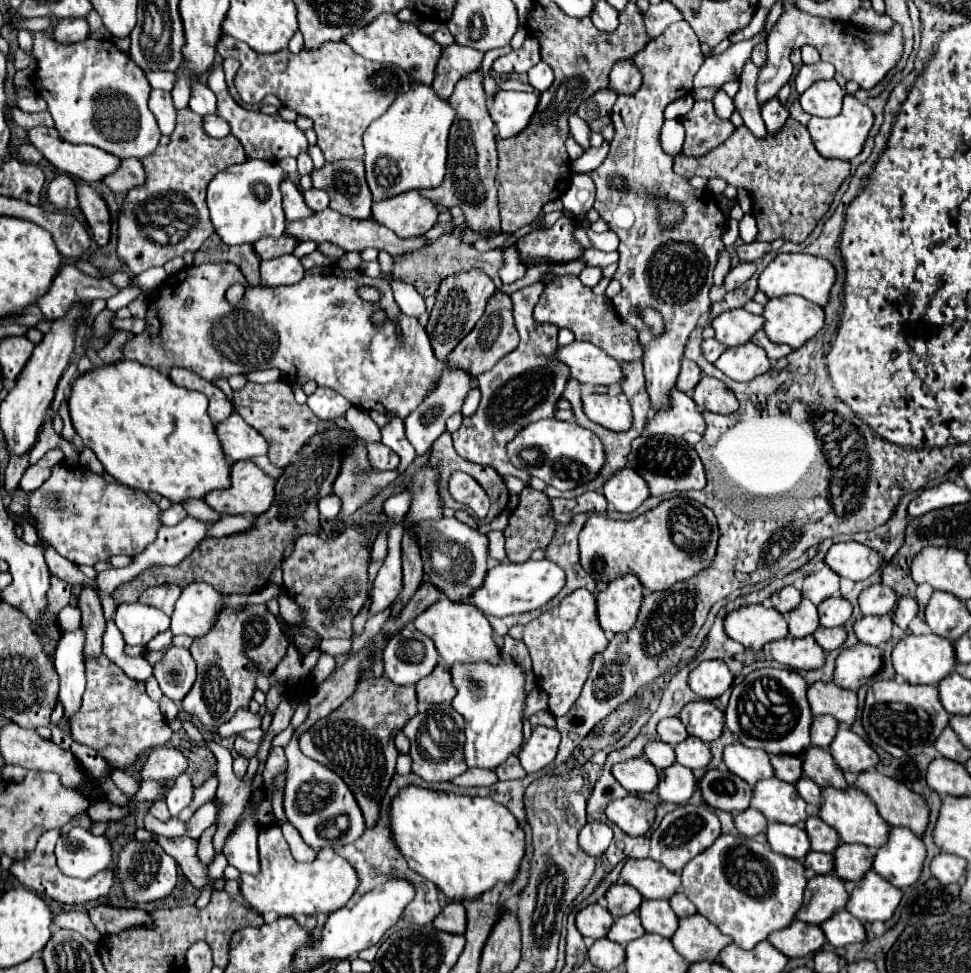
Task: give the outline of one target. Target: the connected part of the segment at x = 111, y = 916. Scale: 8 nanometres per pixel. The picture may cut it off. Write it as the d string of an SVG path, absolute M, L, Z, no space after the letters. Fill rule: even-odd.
M95 906L89 910L89 916L101 936L119 934L123 930L137 928L137 926L153 926L151 916L145 910L137 910L137 908Z

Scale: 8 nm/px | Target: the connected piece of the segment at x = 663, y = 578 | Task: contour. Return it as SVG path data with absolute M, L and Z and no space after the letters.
M675 496L629 522L593 514L579 534L581 566L595 582L607 584L631 574L651 592L667 590L675 582L689 580L709 568L717 552L717 540L719 528L713 510L697 500Z

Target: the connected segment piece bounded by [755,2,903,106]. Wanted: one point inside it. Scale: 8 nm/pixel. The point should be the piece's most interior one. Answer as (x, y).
(865, 57)

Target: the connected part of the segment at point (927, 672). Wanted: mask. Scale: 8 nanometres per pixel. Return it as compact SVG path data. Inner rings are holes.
M925 634L907 636L893 650L893 666L897 676L909 684L937 686L955 666L955 648L949 640Z

